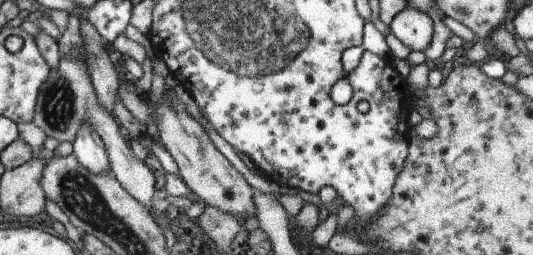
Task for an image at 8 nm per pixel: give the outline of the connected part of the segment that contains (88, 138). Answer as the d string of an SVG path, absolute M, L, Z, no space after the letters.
M83 123L72 141L72 153L77 161L91 173L111 171L103 140L87 124Z

